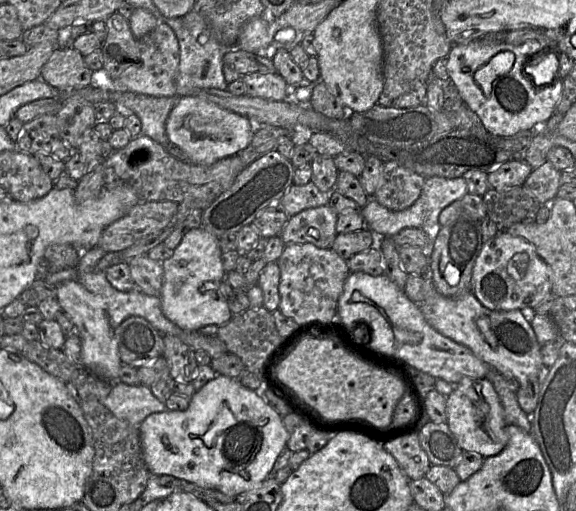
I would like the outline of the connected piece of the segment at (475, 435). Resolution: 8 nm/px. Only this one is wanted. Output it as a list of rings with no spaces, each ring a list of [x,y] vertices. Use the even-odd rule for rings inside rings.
[[[463,378],[447,397],[446,412],[450,431],[463,451],[473,451],[484,458],[499,454],[508,443],[504,411],[493,384],[486,378]]]

